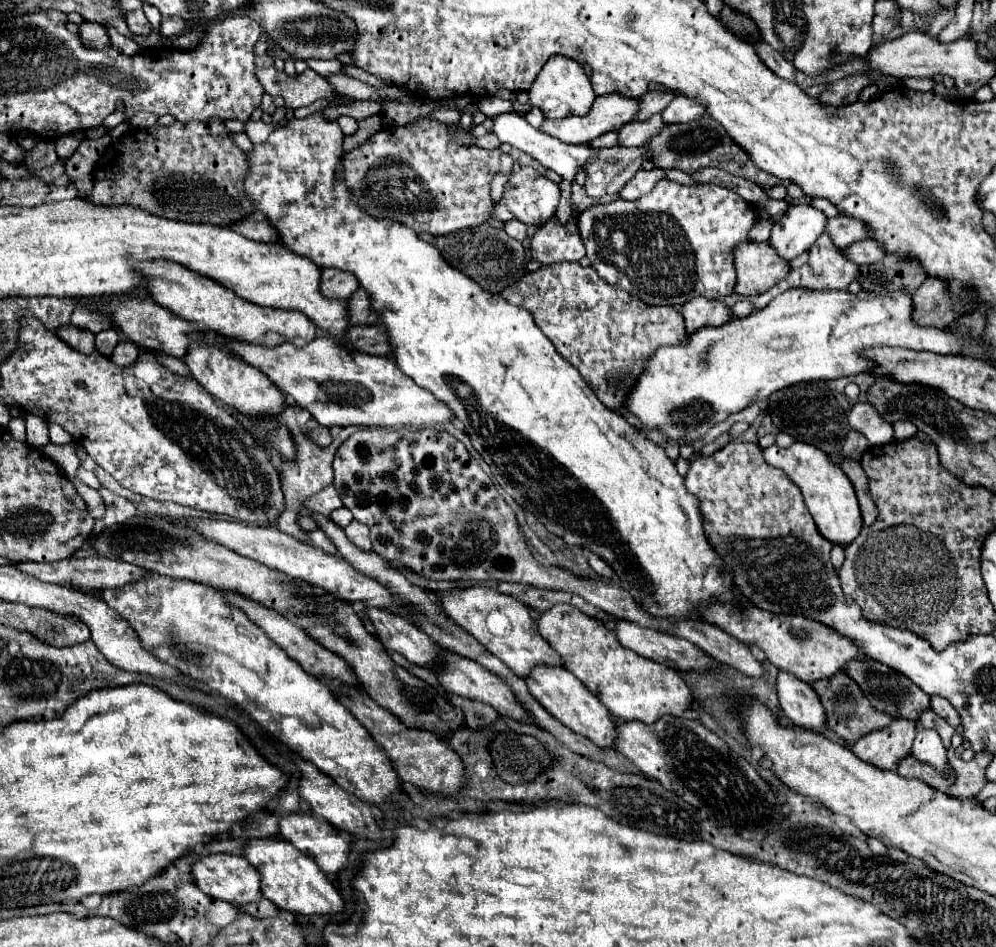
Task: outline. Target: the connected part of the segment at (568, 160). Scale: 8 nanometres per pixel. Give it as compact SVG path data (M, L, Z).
M508 112L508 114L498 114L498 116L492 116L492 134L500 140L500 142L508 142L512 148L516 150L522 150L526 154L530 154L532 158L536 158L544 168L550 168L554 170L556 174L560 174L562 178L574 182L574 176L578 172L580 166L586 166L590 156L592 156L592 148L588 146L572 146L572 144L564 144L544 132L540 132L538 128L530 126L526 122L524 116L516 114L516 112Z

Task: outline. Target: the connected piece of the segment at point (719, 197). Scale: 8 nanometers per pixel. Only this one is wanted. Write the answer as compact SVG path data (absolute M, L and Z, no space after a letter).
M672 180L656 184L652 194L646 194L634 202L616 198L578 214L578 230L586 246L590 266L608 284L624 288L628 294L650 306L682 306L698 296L720 300L734 294L736 266L732 264L732 252L738 244L748 240L748 234L756 222L758 210L734 190L718 184L684 186Z

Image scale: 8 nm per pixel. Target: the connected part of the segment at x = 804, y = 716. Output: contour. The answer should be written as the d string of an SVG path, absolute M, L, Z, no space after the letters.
M780 672L776 680L776 692L780 708L790 718L792 724L818 732L826 728L822 704L816 692L810 688L810 684L804 684L802 680L788 672Z

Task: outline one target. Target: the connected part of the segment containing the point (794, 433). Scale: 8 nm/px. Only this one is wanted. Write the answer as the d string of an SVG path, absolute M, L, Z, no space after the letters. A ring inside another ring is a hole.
M816 380L816 382L804 382L804 394L796 394L796 388L786 388L780 394L772 396L768 402L768 414L772 416L772 424L780 430L786 432L792 440L796 442L806 442L812 444L826 454L836 454L840 450L846 434L850 432L850 424L846 418L846 412L826 386L826 382Z

